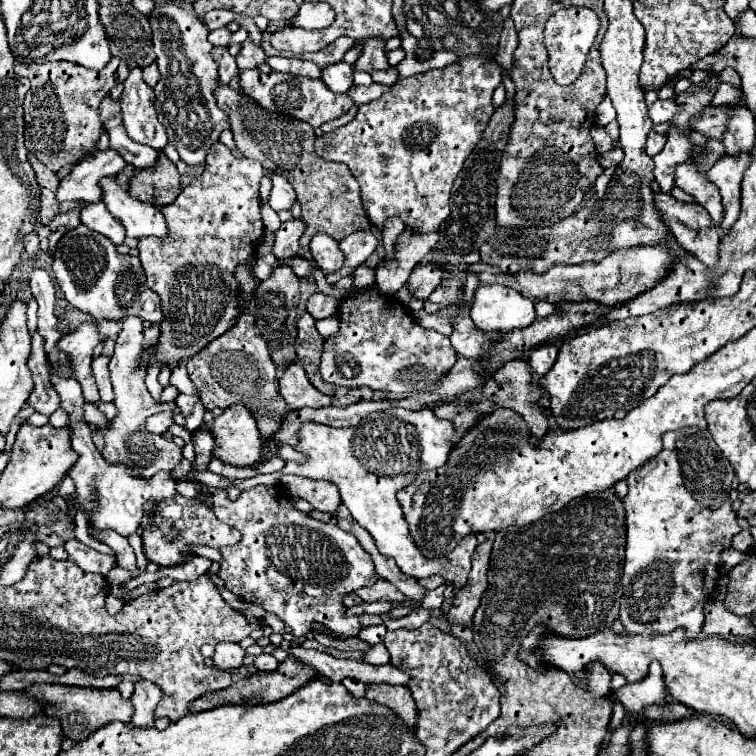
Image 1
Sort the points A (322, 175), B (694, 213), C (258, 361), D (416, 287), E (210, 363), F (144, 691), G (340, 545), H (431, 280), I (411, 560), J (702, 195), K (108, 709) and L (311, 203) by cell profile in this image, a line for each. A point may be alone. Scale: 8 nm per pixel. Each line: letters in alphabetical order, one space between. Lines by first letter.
A L
B
C E
D H
F
G
I
J
K

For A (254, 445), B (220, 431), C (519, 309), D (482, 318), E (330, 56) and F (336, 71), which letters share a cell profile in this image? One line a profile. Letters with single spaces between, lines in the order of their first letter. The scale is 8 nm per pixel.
A B
C D
E
F

